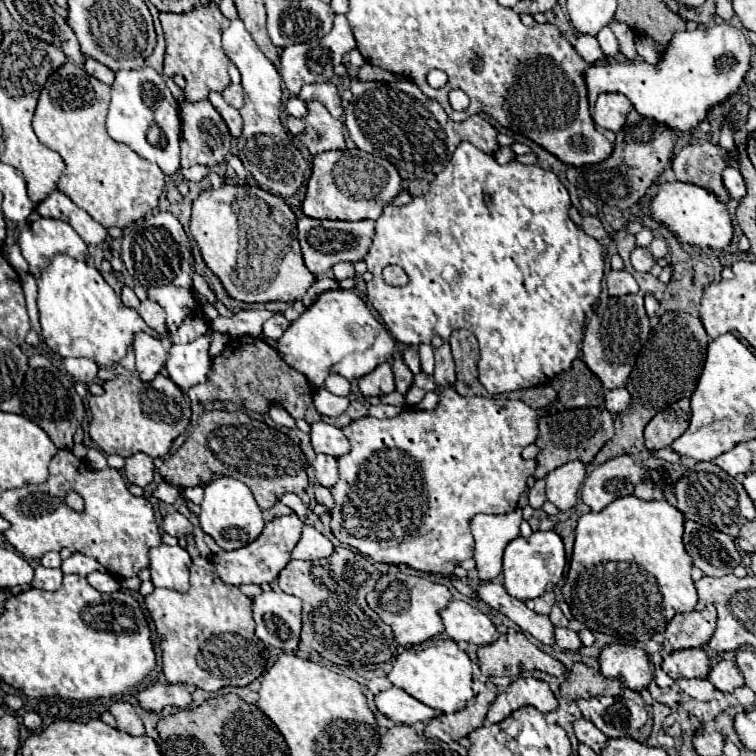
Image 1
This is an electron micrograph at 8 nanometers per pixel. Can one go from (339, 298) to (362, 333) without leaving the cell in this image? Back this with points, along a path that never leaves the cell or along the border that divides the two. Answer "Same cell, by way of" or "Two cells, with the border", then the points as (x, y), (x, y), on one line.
Same cell, by way of (360, 332)

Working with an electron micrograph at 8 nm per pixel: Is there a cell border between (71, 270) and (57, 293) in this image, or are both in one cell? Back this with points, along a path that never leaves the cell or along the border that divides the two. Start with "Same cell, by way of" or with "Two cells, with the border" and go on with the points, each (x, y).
Same cell, by way of (66, 281)

